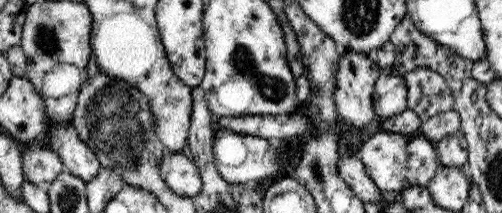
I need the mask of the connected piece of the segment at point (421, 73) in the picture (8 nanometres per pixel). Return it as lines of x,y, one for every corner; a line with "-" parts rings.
415,68
404,75
407,84
407,109
412,110
421,123
438,114
454,110
454,98
446,79
431,68

